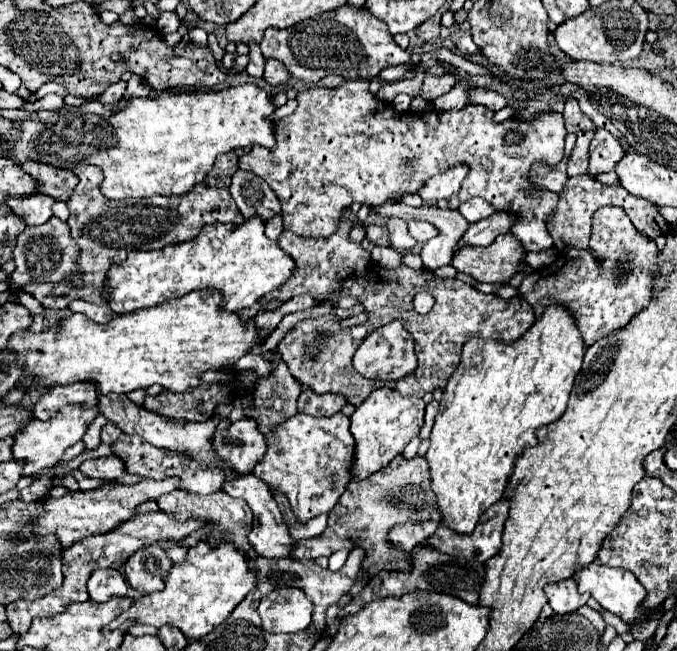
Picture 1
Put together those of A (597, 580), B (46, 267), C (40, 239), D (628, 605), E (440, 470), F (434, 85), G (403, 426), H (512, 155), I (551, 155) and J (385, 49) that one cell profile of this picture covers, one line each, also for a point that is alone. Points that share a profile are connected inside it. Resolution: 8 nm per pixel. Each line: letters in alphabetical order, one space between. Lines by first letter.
A D
B C
E
F
G
H I
J

